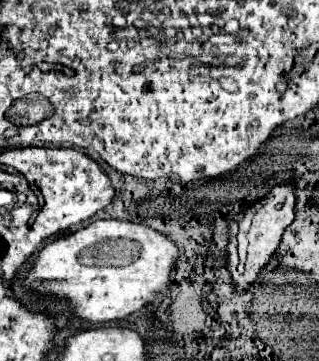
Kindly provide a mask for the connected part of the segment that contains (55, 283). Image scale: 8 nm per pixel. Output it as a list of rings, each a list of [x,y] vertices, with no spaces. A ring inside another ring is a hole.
[[[97,220],[47,244],[23,284],[35,292],[65,298],[73,316],[109,322],[139,312],[161,298],[171,286],[171,270],[177,262],[179,246],[163,232],[141,222]]]

